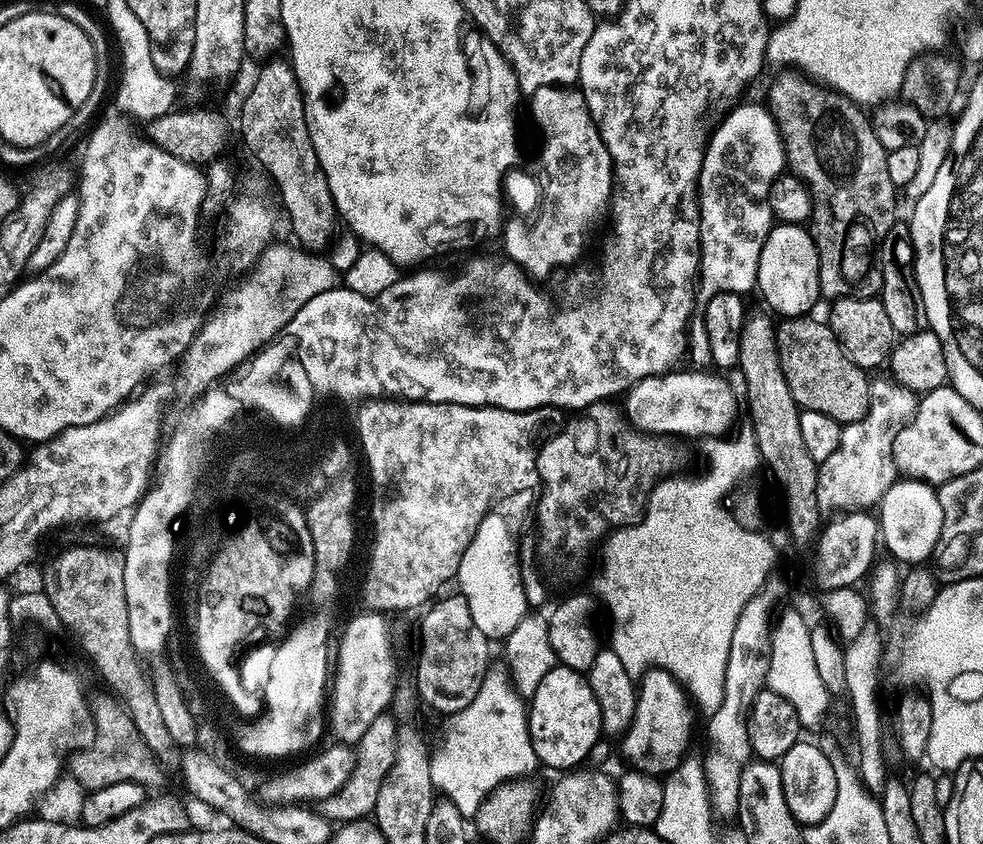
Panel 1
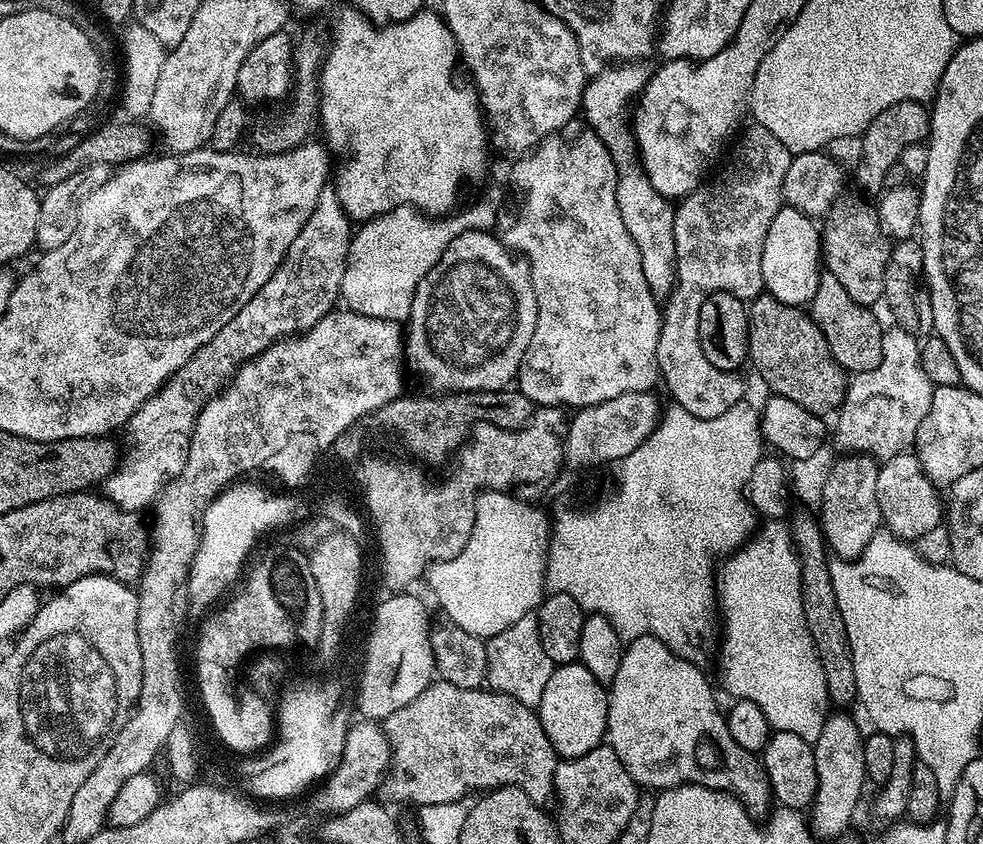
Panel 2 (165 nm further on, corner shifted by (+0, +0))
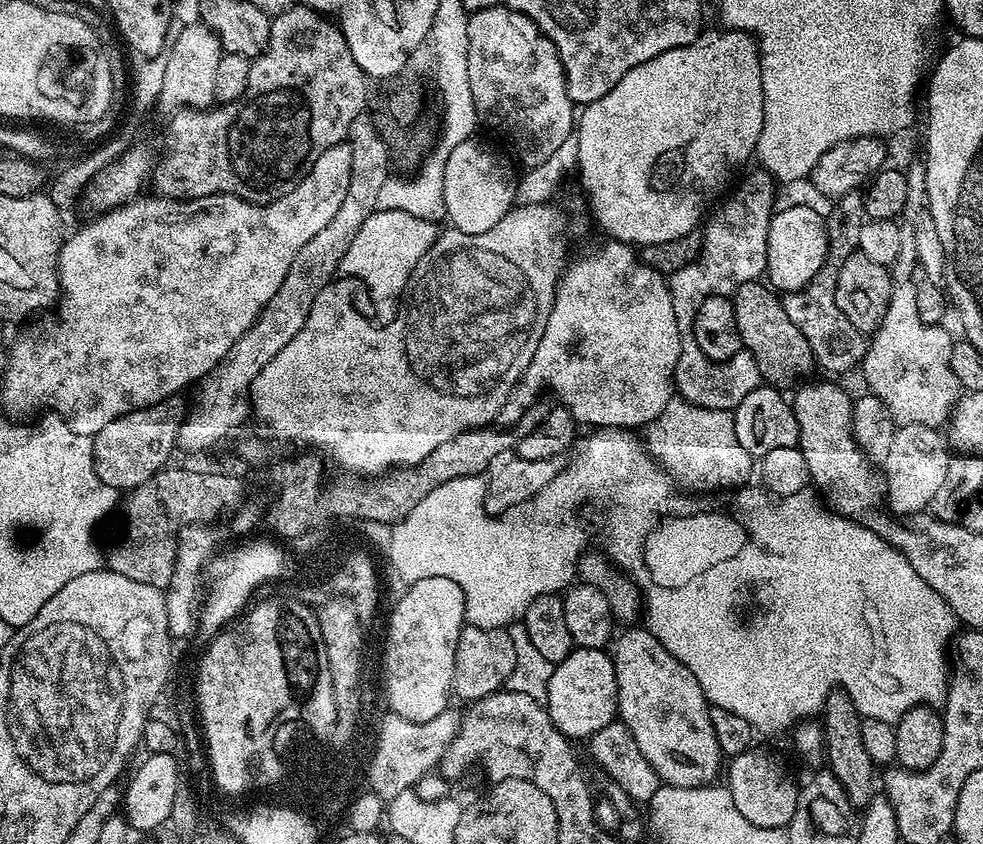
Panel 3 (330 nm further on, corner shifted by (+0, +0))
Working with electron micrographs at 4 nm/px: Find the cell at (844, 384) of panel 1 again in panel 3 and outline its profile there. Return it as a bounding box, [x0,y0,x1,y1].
[730,279,817,390]

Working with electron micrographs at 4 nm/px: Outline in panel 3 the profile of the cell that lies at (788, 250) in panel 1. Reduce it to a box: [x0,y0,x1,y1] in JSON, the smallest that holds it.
[766,204,827,293]

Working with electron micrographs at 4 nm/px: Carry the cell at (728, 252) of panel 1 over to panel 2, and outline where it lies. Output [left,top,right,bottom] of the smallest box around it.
[656,124,793,420]

